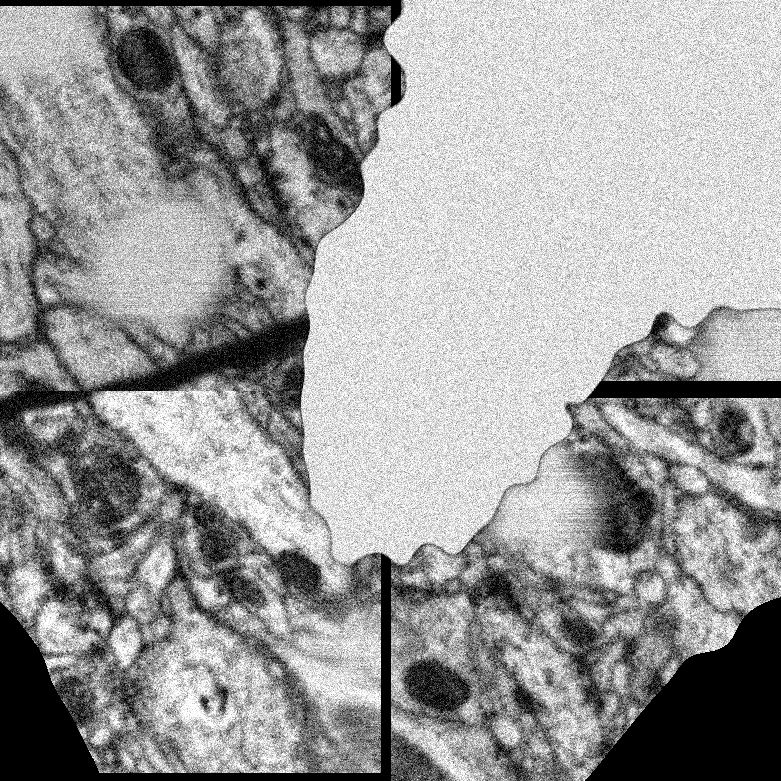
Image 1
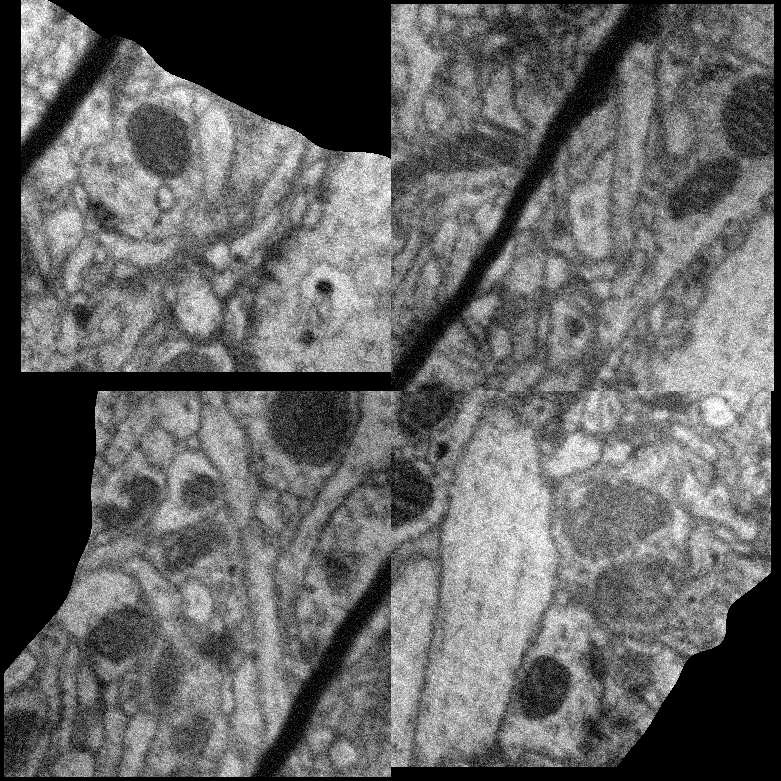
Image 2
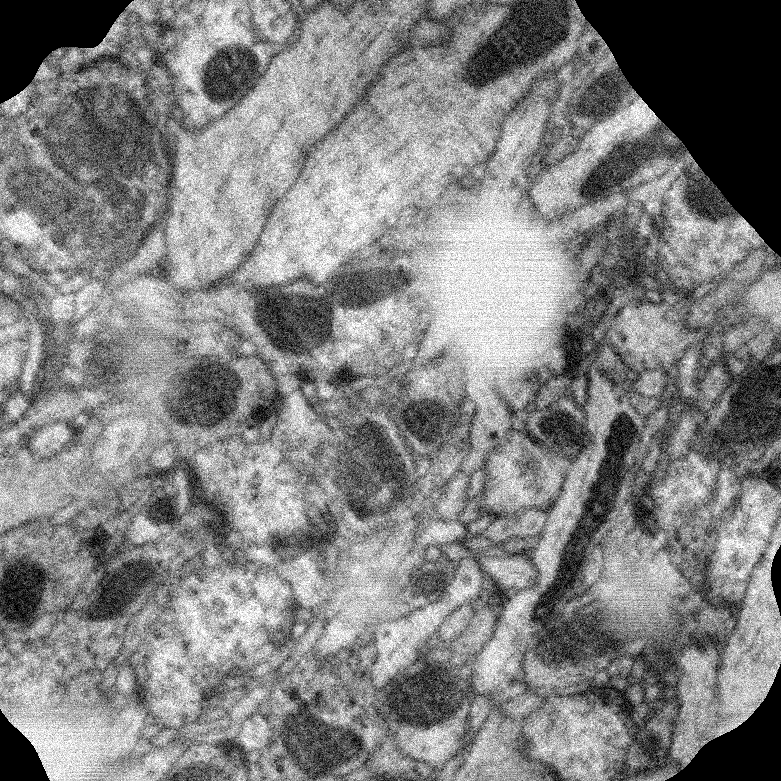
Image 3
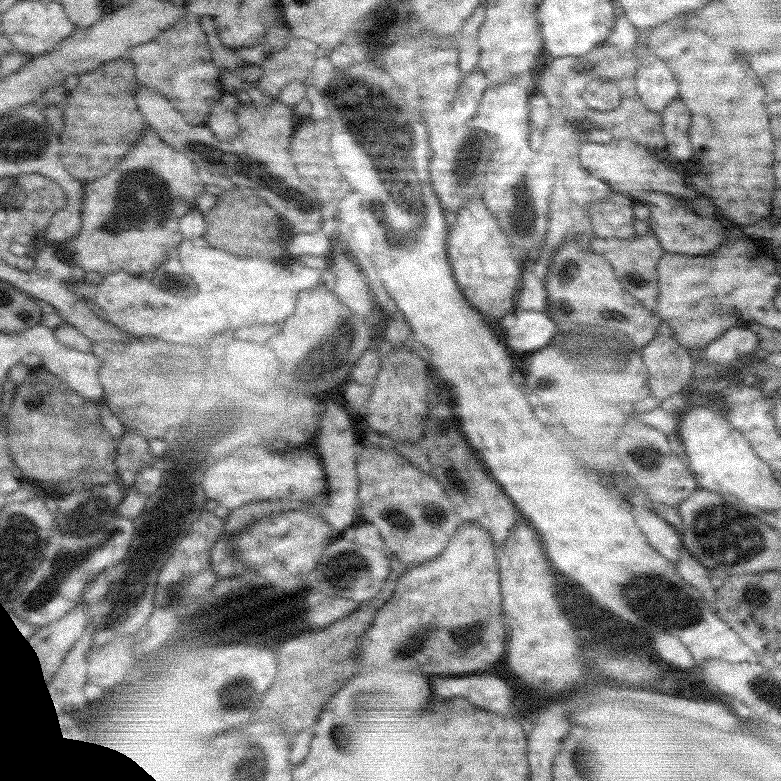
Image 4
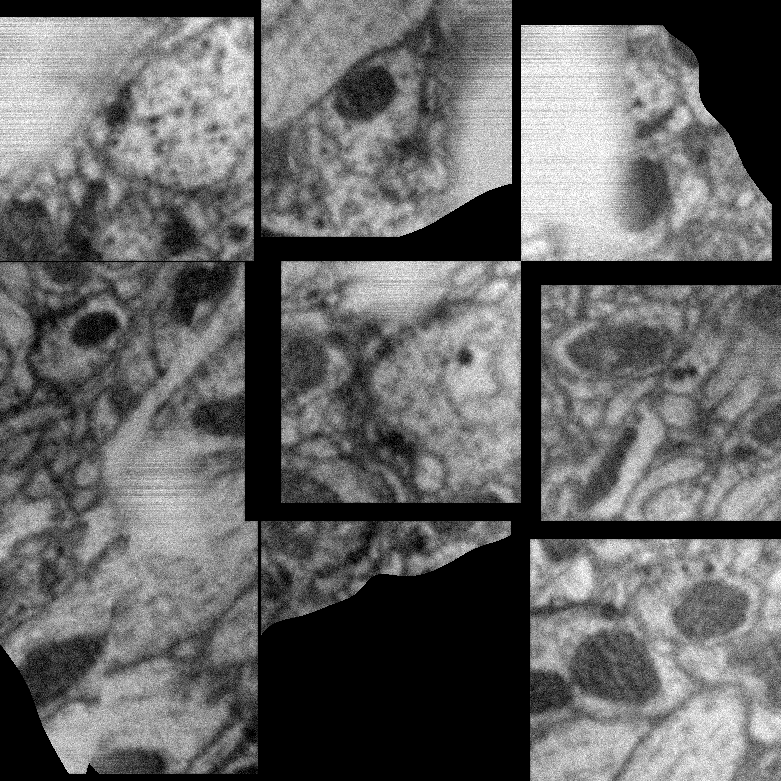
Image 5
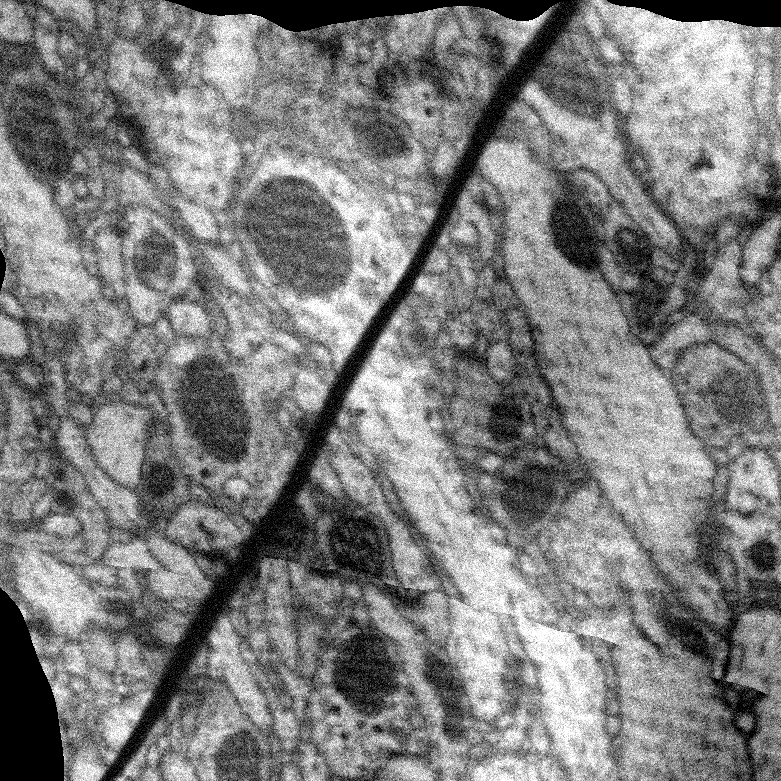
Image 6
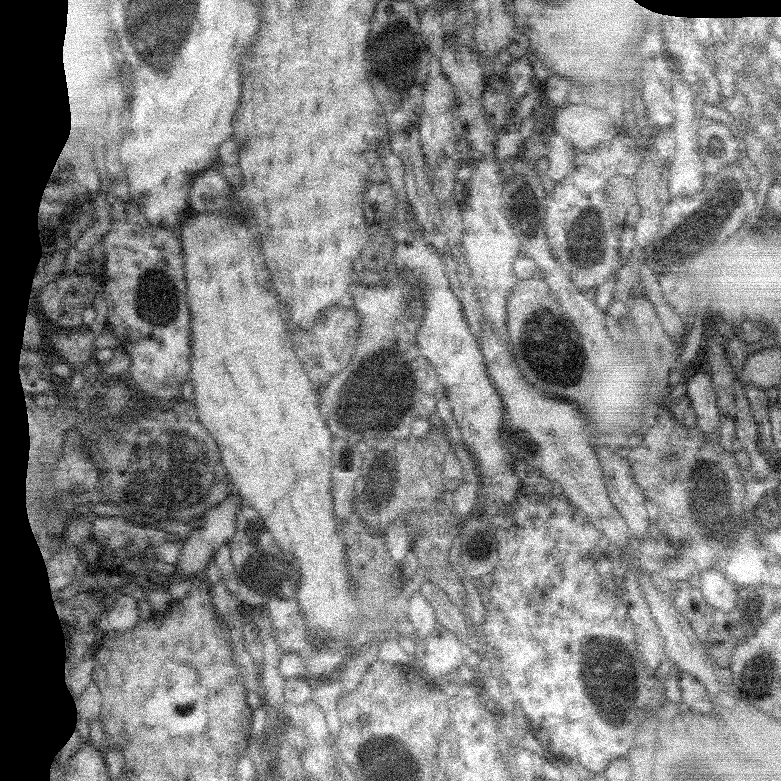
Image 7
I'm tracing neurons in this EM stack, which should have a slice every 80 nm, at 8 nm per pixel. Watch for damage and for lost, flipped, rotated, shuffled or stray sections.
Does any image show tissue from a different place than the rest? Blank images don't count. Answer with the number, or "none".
4

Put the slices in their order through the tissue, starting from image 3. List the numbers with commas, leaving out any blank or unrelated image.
3, 5, 2, 7, 1, 6

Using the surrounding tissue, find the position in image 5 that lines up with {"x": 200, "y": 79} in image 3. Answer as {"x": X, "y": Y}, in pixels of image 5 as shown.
{"x": 394, "y": 97}

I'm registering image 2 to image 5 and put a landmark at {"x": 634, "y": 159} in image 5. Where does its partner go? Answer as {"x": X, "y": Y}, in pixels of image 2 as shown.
{"x": 130, "y": 106}

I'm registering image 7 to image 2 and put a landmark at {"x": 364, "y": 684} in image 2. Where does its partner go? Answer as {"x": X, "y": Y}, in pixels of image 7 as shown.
{"x": 480, "y": 572}

